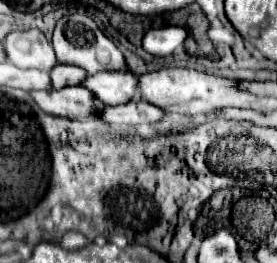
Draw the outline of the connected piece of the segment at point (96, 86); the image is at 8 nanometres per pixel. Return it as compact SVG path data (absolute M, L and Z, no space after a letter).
M100 72L86 76L82 86L92 92L98 104L122 104L136 96L134 72Z

